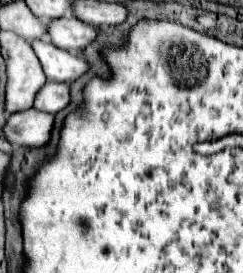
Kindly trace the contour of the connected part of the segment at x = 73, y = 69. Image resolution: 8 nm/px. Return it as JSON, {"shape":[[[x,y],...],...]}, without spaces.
{"shape":[[[34,40],[32,48],[40,58],[44,74],[54,82],[74,82],[88,72],[88,62],[68,50],[54,46],[48,40]]]}

